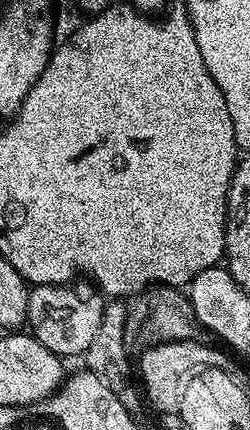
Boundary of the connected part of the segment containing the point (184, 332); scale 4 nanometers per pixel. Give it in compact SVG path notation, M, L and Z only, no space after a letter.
M151 285L129 304L123 345L130 357L141 357L148 349L165 343L176 341L210 343L211 339L211 333L202 327L197 319L196 312L190 304L189 294L185 290L165 285Z

